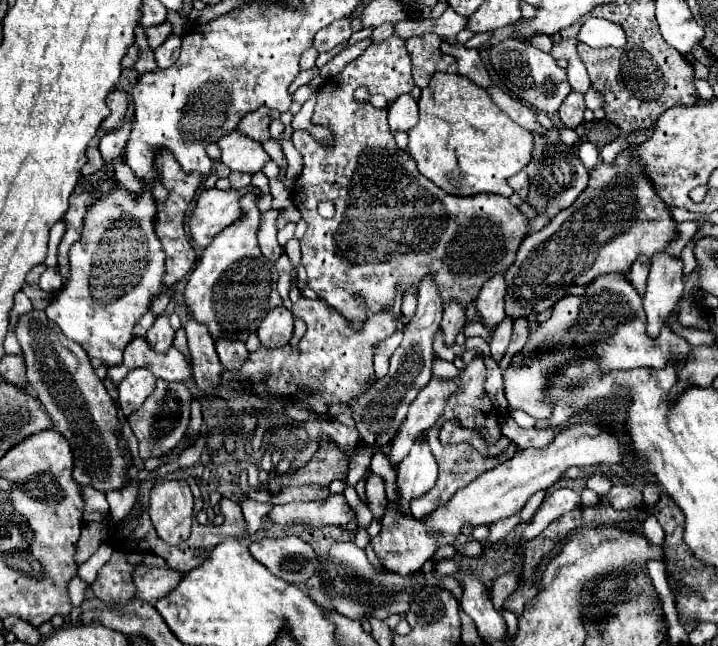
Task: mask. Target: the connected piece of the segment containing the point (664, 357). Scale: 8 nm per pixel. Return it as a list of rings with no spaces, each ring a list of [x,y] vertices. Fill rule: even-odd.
[[[602,274],[586,286],[582,296],[564,296],[552,308],[552,316],[538,326],[536,332],[530,334],[524,348],[512,356],[510,366],[504,370],[504,396],[510,408],[524,410],[532,418],[550,418],[552,414],[552,398],[546,396],[550,380],[560,374],[566,366],[580,364],[586,356],[596,356],[600,372],[612,370],[632,370],[632,368],[666,368],[668,364],[684,364],[692,356],[692,346],[674,334],[668,326],[656,340],[646,336],[646,316],[642,308],[642,298],[630,286],[630,282],[622,274]]]

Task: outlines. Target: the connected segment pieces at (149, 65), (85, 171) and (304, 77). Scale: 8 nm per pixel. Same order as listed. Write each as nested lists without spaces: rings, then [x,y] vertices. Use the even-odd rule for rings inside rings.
[[[138,28],[138,30],[136,30],[136,44],[140,46],[140,58],[138,58],[138,62],[134,64],[134,68],[138,70],[138,76],[142,76],[144,72],[154,72],[158,66],[156,66],[156,62],[154,62],[154,52],[152,52],[152,48],[150,48],[148,42],[146,42],[144,28]]]
[[[90,146],[90,148],[86,150],[86,156],[88,156],[88,162],[86,162],[84,168],[82,168],[82,176],[88,176],[88,174],[98,172],[98,170],[102,168],[102,164],[104,164],[104,160],[102,160],[102,156],[100,156],[100,150],[98,150],[96,146]]]
[[[314,67],[310,70],[300,71],[296,76],[294,82],[289,86],[288,91],[292,95],[297,88],[308,83],[312,78],[319,76],[320,70],[317,67]]]

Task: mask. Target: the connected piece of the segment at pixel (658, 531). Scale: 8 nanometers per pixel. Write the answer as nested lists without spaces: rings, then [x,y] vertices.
[[[648,516],[646,522],[642,524],[642,528],[644,528],[644,536],[646,536],[646,540],[648,540],[650,546],[662,546],[664,544],[664,530],[658,524],[656,518]]]

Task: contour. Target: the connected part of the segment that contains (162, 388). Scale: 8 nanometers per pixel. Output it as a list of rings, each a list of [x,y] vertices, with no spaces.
[[[158,380],[156,392],[142,404],[142,408],[138,408],[134,414],[128,416],[128,424],[140,444],[142,460],[164,456],[182,440],[190,420],[190,404],[192,404],[192,396],[182,382]]]

